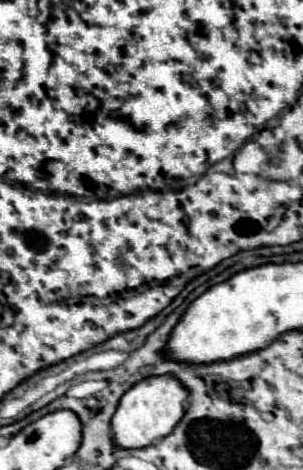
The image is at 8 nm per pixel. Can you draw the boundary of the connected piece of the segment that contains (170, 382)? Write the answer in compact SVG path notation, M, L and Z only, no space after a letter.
M152 376L138 384L134 384L120 400L114 416L112 416L112 440L116 448L134 450L146 448L152 442L168 436L174 426L184 416L184 402L188 390L172 376Z

